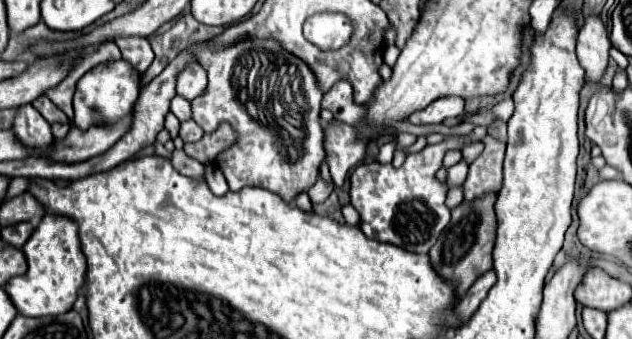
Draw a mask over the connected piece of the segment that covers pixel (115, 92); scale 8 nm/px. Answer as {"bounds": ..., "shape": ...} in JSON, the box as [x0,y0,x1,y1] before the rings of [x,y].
{"bounds":[73,59,139,129],"shape":[[[123,59],[119,61],[107,61],[93,69],[89,69],[77,83],[77,91],[73,97],[73,109],[75,109],[75,125],[79,129],[87,129],[91,125],[109,125],[117,119],[129,115],[137,103],[139,95],[139,73],[131,69],[131,65]]]}

